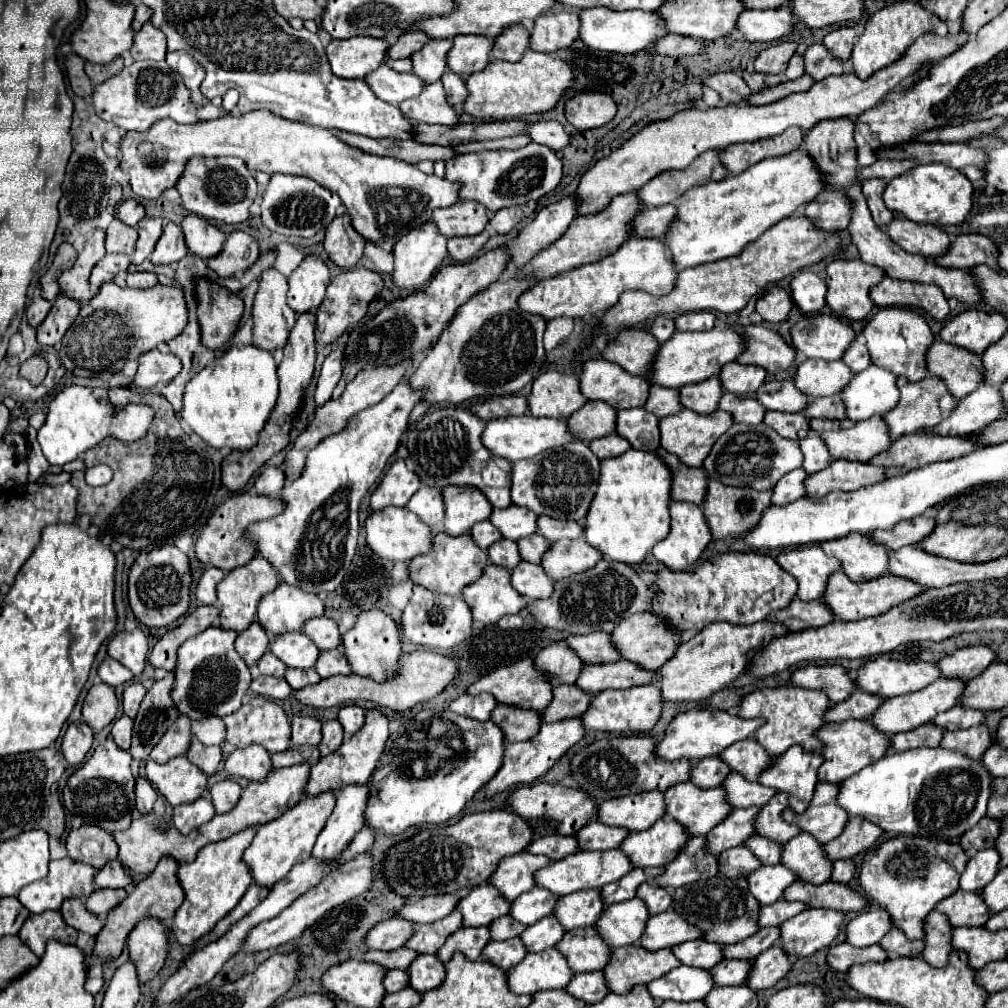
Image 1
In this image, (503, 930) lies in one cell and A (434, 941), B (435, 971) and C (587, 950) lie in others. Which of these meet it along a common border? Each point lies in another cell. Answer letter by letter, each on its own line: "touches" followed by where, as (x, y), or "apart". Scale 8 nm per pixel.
A: apart
B: apart
C: apart

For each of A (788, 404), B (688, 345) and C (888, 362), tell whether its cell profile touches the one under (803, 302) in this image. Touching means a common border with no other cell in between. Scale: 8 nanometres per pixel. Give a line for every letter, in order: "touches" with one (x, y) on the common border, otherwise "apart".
A: apart
B: apart
C: apart

